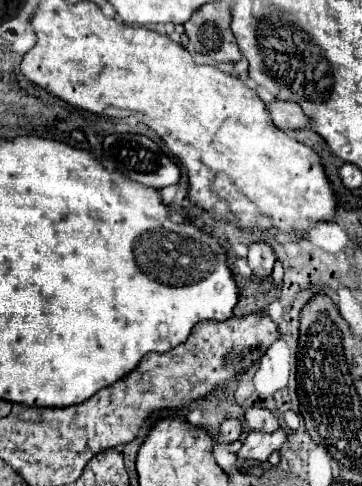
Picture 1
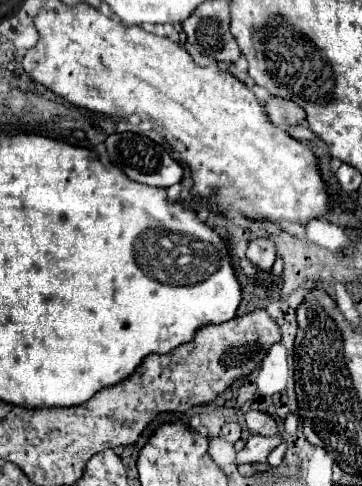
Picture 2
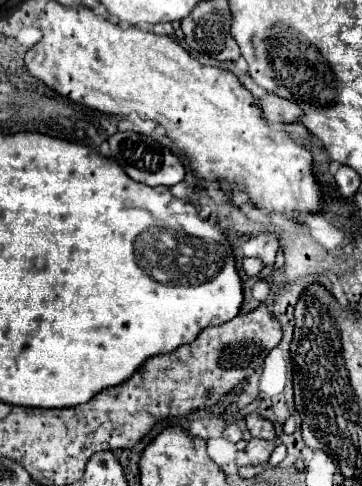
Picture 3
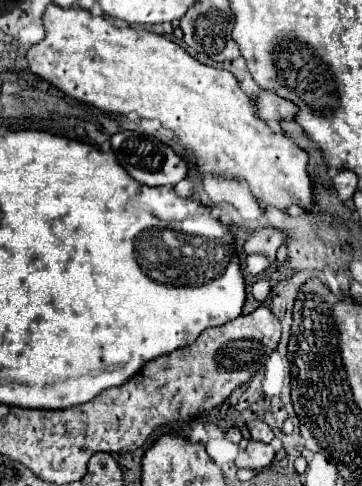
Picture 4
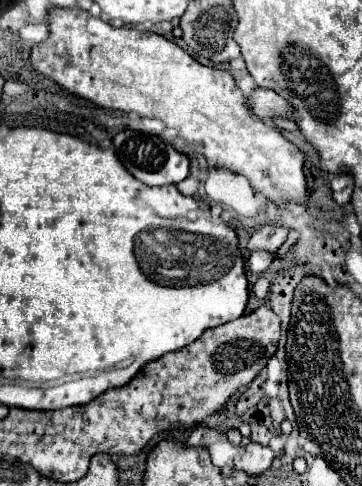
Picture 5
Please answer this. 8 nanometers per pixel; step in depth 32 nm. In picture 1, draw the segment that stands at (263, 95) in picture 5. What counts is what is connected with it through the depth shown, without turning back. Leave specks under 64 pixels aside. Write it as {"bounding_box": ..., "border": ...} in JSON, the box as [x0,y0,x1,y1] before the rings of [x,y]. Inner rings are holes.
{"bounding_box":[268,100,310,132],"border":[[[274,100],[268,106],[272,122],[282,128],[284,132],[292,132],[296,128],[304,128],[310,124],[308,116],[302,112],[302,108],[296,102],[284,102],[284,100]]]}

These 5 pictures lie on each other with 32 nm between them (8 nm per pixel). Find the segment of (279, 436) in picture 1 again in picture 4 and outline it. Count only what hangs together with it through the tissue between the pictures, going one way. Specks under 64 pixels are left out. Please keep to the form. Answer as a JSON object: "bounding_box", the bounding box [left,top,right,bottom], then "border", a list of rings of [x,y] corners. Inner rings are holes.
{"bounding_box":[236,440,274,470],"border":[[[250,440],[248,446],[238,452],[236,466],[248,468],[248,470],[264,470],[272,464],[272,458],[274,458],[274,450],[270,444]]]}

